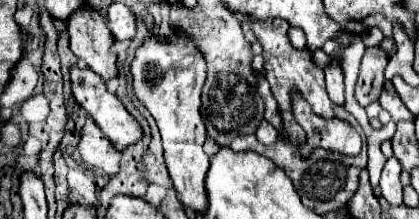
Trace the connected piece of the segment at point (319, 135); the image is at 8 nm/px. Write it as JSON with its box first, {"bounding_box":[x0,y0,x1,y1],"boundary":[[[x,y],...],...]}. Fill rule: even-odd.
{"bounding_box":[293,99,361,157],"boundary":[[[301,99],[293,103],[293,113],[306,133],[305,143],[298,147],[302,157],[309,157],[315,147],[339,151],[343,155],[357,155],[361,151],[361,137],[349,123],[341,119],[317,119]]]}

